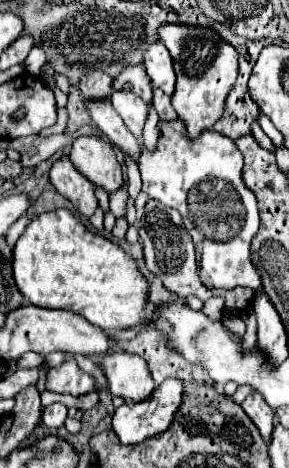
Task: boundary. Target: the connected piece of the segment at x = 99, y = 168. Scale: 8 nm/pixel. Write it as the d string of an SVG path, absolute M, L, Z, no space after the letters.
M77 137L71 147L71 163L91 183L103 187L107 193L123 185L121 165L115 159L115 151L99 137Z

